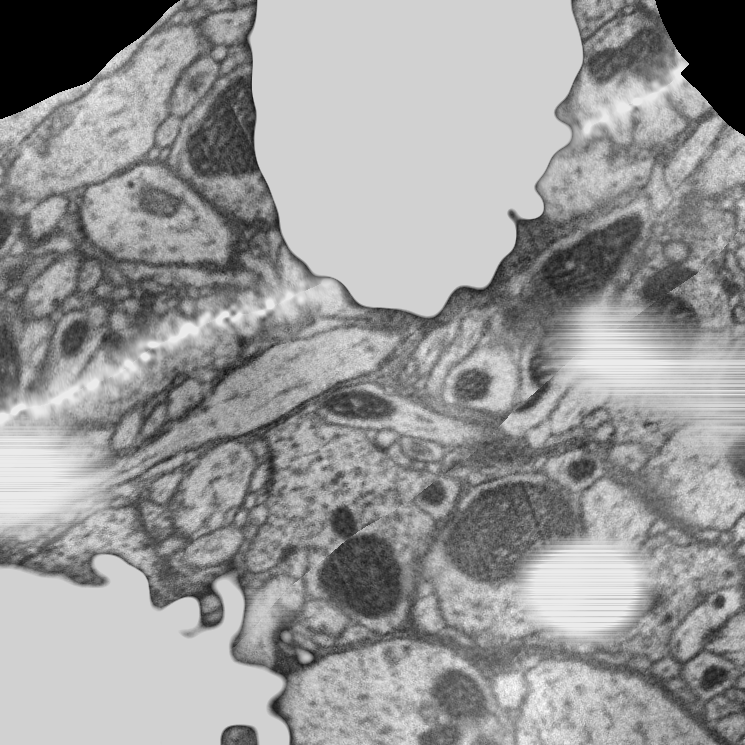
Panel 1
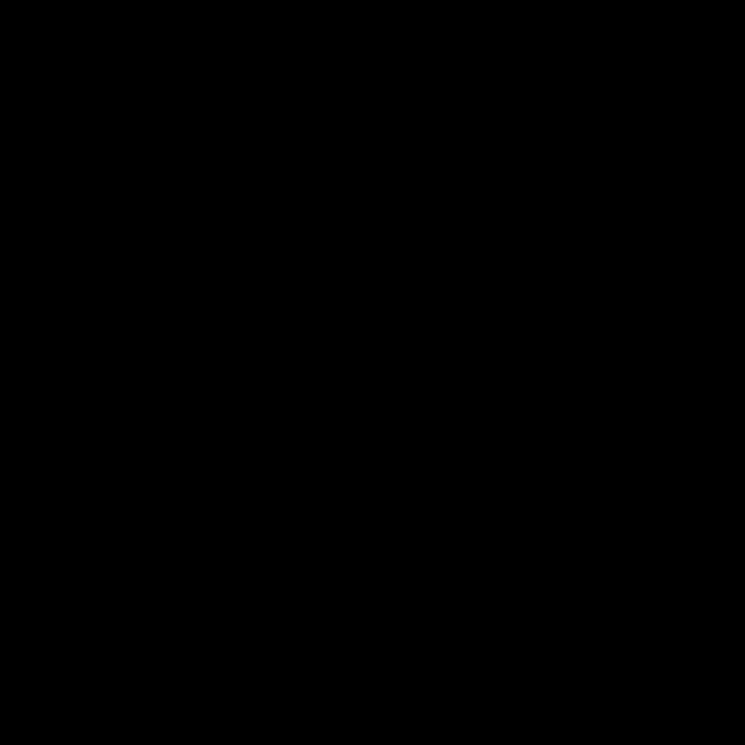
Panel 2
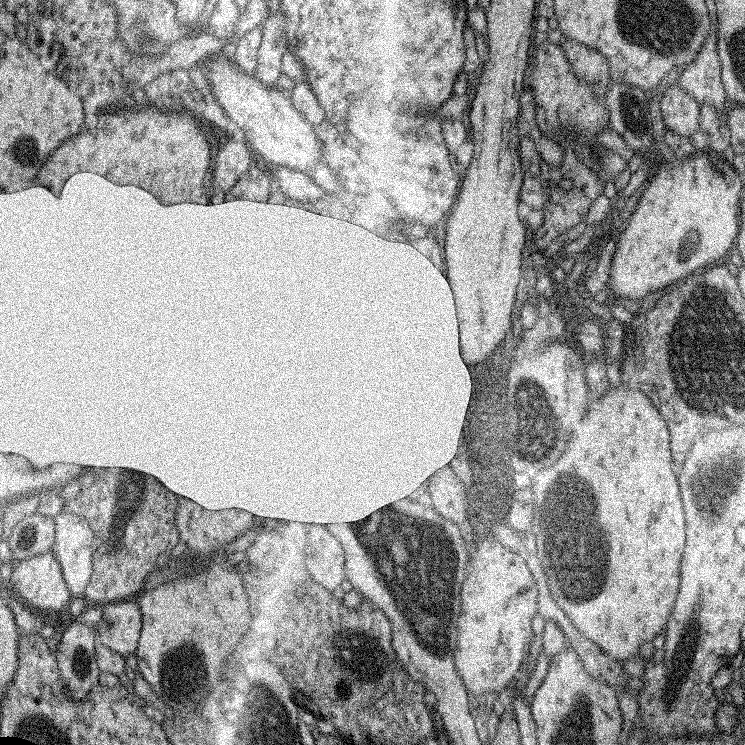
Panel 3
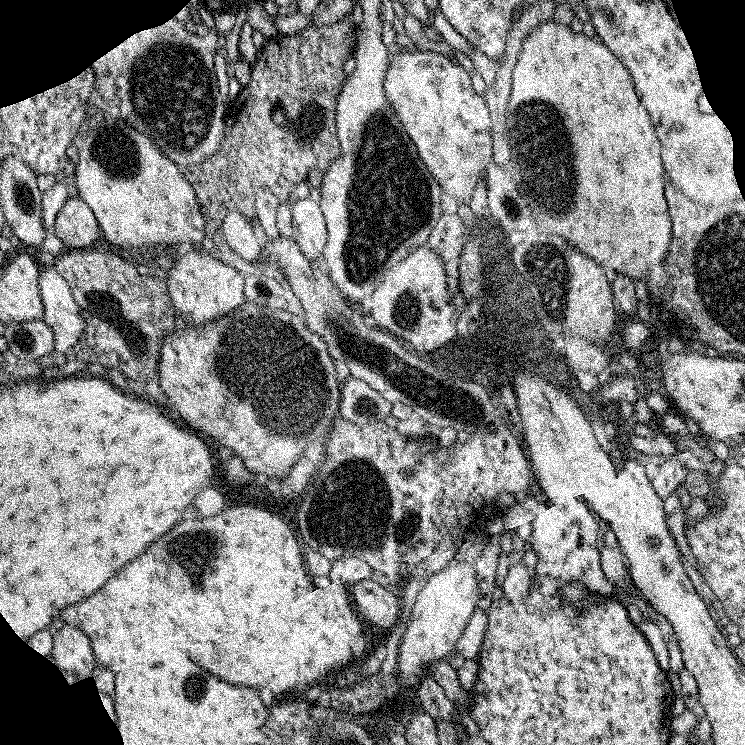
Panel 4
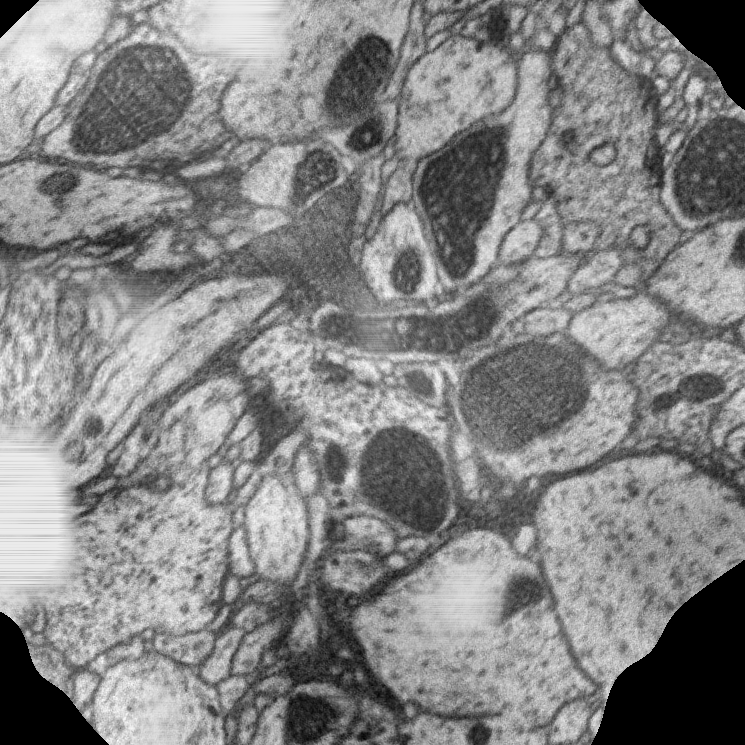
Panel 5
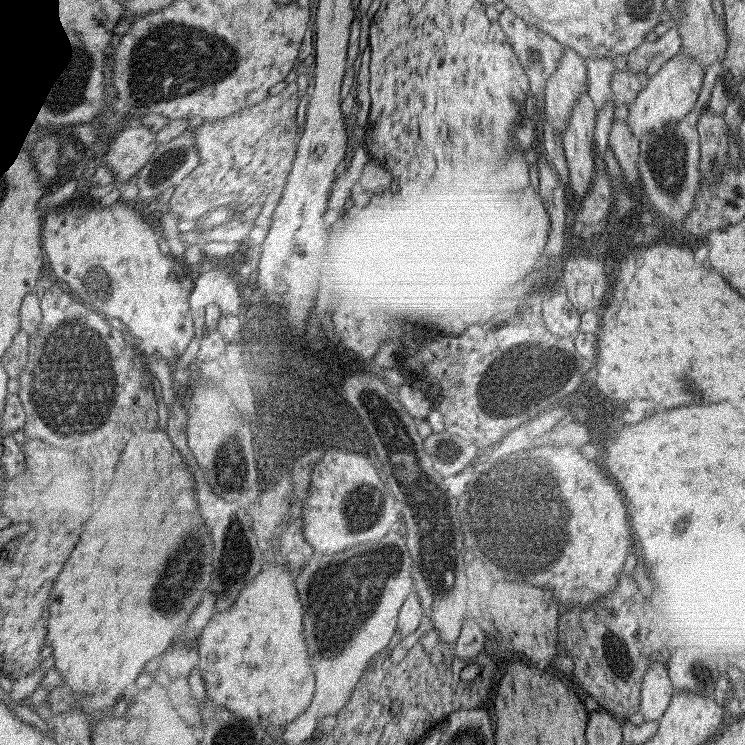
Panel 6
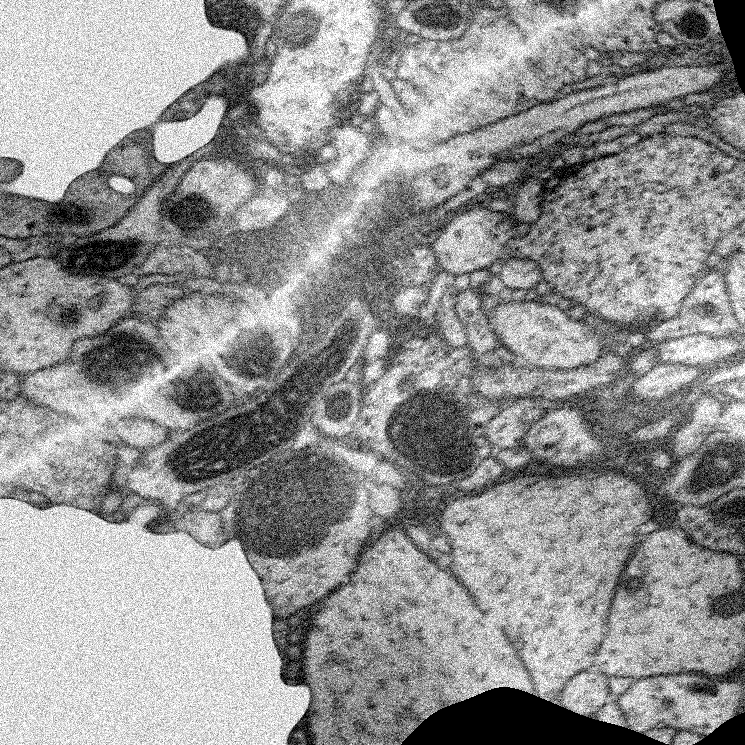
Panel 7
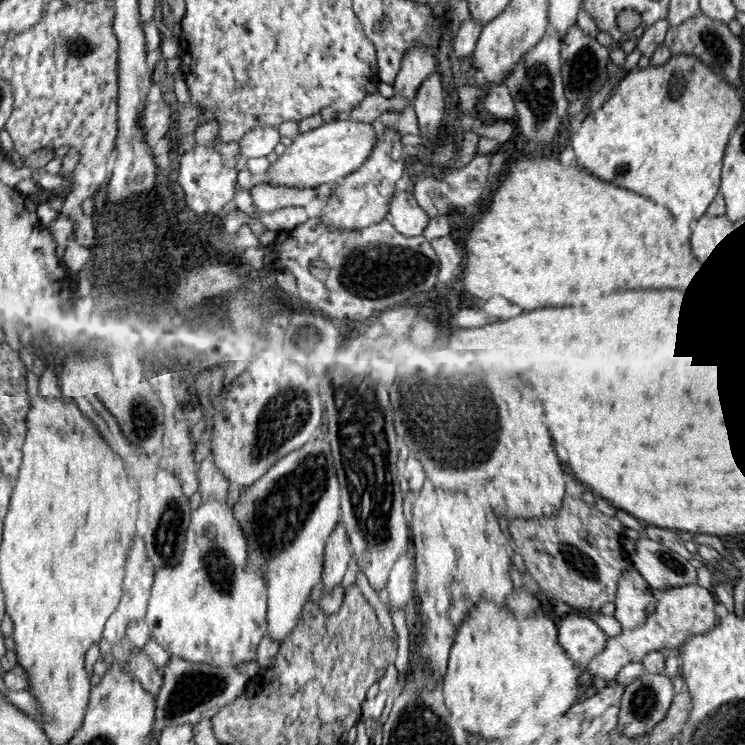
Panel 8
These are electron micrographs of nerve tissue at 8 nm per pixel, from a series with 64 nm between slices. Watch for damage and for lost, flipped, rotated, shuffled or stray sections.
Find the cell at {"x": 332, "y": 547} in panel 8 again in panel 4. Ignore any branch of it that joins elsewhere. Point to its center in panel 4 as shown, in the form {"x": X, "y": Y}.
{"x": 307, "y": 226}

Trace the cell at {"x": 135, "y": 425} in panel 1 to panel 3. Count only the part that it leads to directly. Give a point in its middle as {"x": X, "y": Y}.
{"x": 550, "y": 153}

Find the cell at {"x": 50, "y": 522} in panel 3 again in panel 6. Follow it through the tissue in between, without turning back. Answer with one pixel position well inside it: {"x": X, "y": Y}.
{"x": 690, "y": 670}

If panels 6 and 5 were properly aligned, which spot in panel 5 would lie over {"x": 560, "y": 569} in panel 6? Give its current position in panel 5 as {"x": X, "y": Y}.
{"x": 600, "y": 382}

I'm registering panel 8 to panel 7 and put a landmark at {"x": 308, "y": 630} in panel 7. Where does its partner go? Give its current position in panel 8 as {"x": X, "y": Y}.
{"x": 583, "y": 476}

